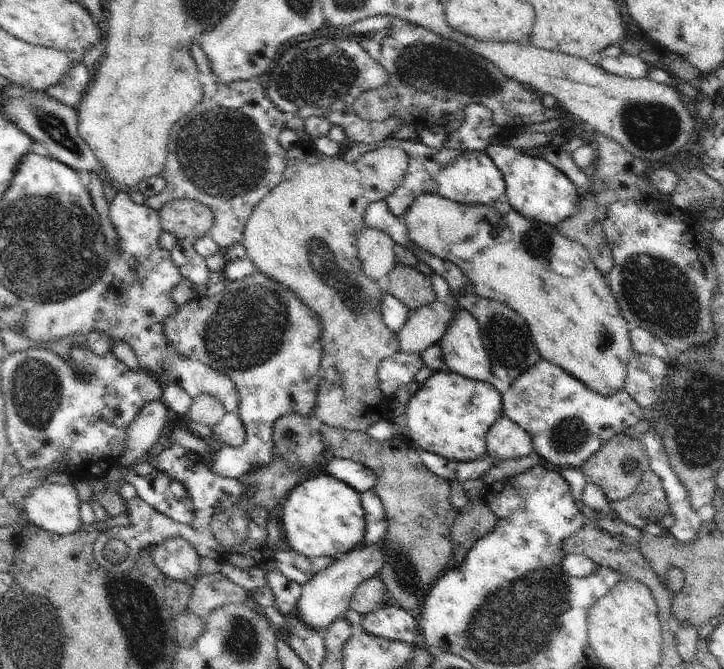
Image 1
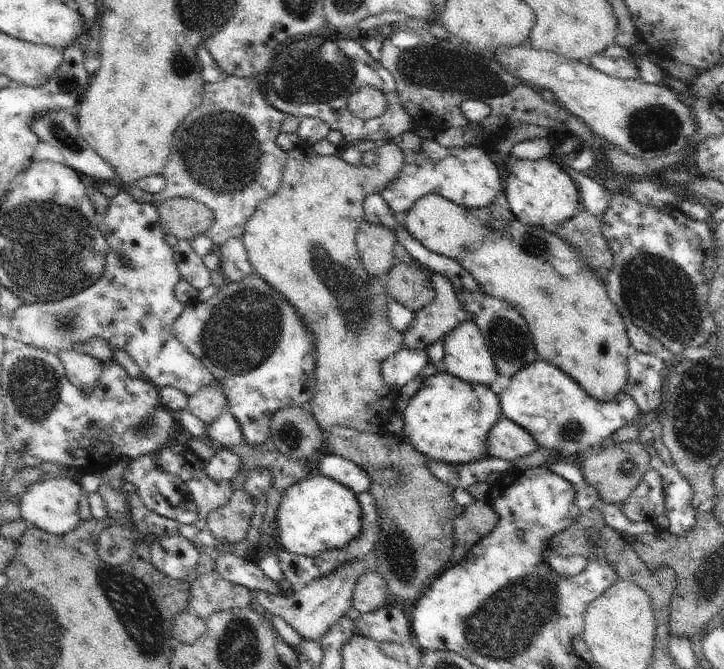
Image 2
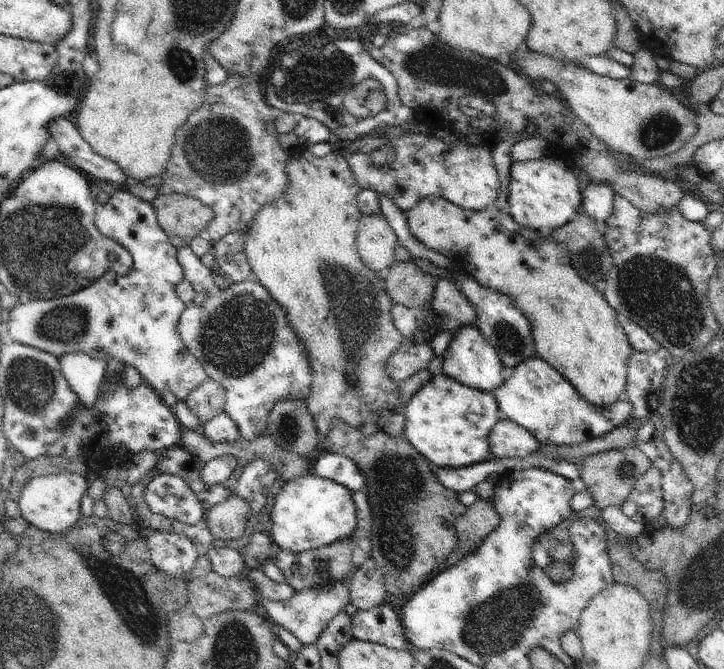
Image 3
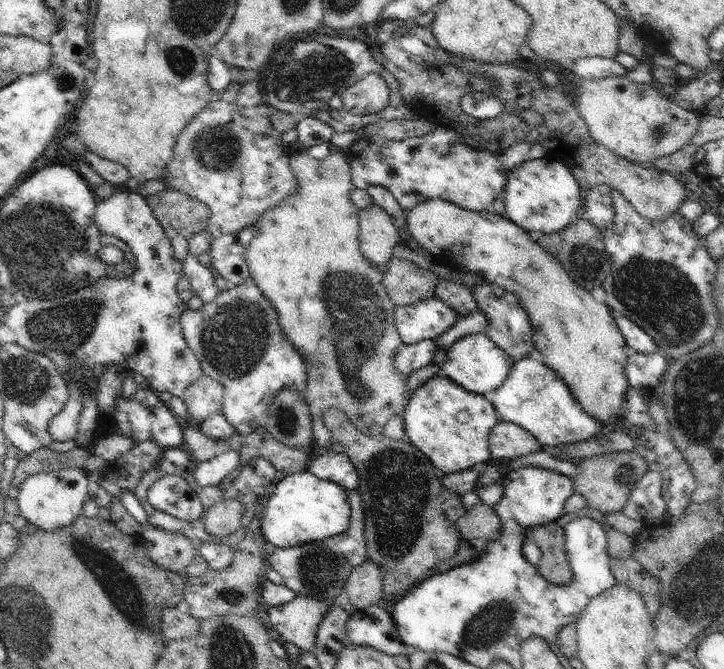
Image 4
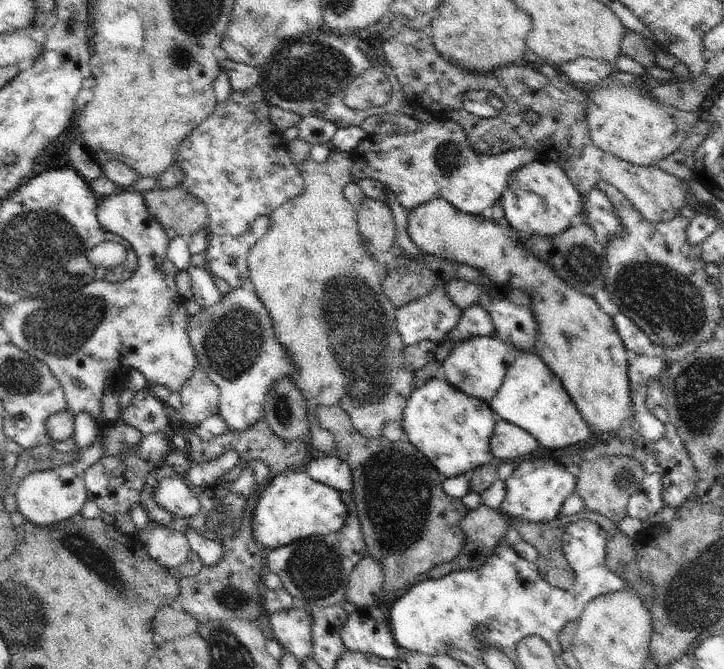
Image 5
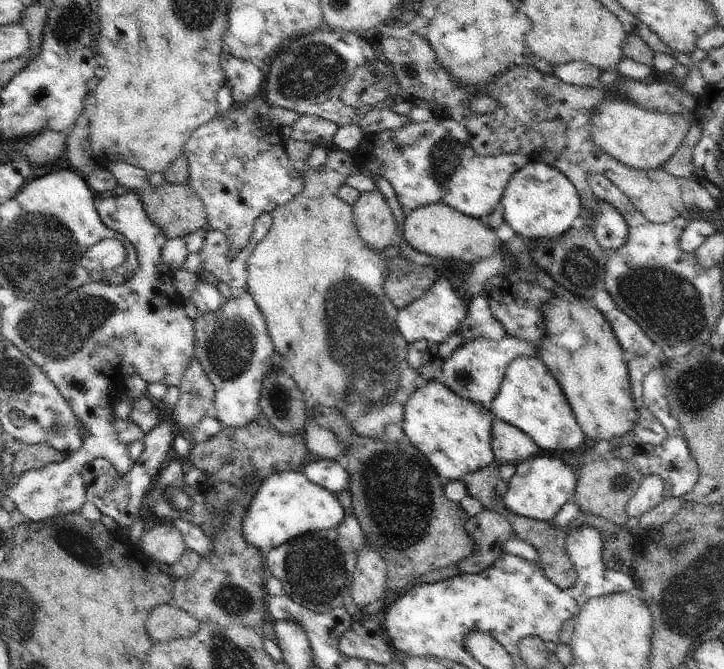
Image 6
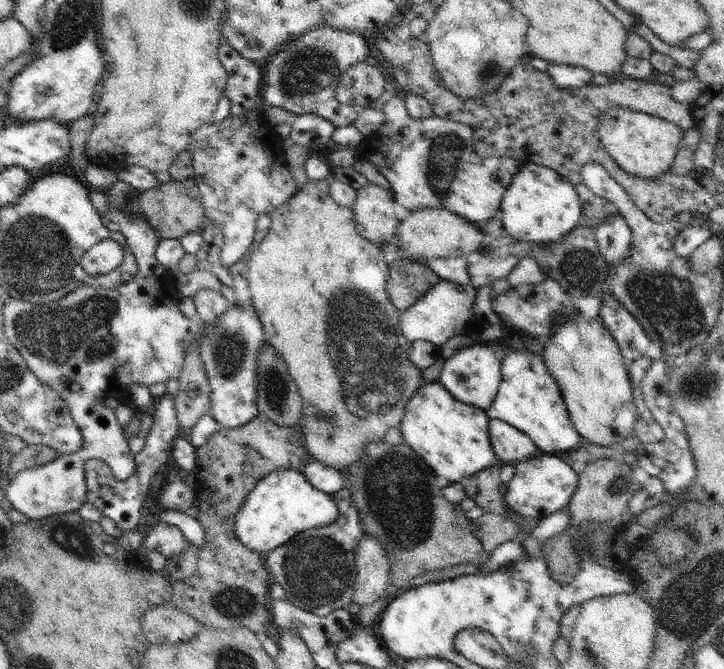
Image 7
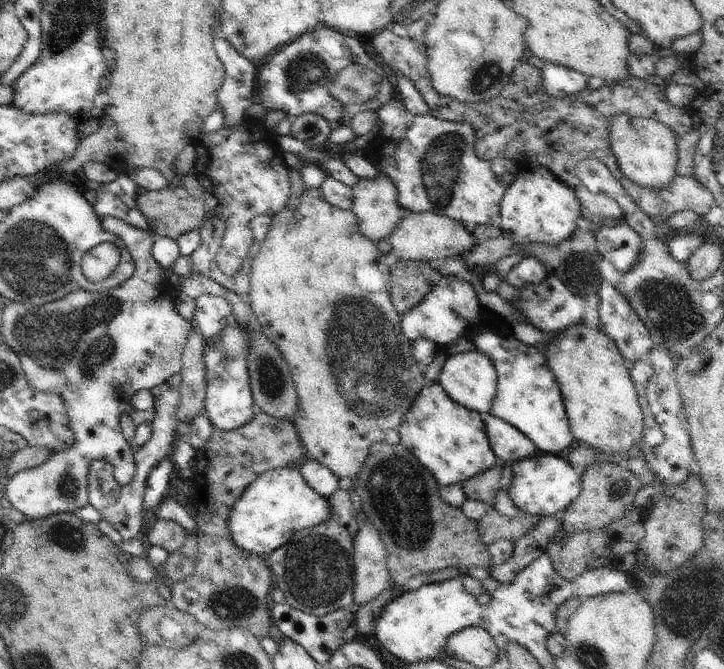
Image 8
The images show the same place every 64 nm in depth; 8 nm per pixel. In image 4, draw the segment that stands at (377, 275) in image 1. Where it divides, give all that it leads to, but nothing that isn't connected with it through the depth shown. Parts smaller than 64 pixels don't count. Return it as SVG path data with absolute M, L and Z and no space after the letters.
M372 204L359 211L359 243L365 259L375 267L386 269L394 246L402 240L391 216L381 206Z

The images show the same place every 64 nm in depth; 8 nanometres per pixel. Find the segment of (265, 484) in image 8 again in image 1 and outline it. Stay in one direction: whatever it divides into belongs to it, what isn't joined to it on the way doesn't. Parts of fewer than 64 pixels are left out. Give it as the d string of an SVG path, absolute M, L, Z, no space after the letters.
M330 473L299 483L280 504L283 534L293 551L305 557L345 555L365 540L365 510L361 493Z

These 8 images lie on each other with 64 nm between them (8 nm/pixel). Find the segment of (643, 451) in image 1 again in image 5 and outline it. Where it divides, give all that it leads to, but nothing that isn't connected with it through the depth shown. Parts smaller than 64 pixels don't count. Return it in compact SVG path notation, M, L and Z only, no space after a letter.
M631 455L598 456L579 465L575 493L584 501L584 508L600 512L616 524L627 515L628 499L646 475L642 463Z

